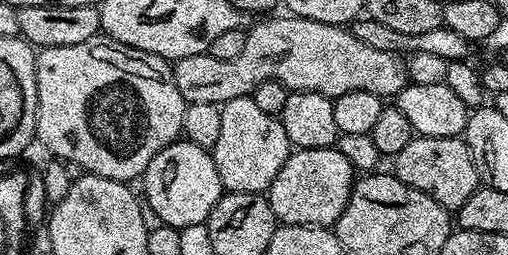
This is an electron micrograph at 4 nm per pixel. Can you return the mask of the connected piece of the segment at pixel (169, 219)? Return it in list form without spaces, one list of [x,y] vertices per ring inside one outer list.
[[[186,140],[161,148],[161,152],[149,160],[147,171],[141,176],[142,182],[145,204],[157,212],[162,225],[176,228],[206,223],[225,193],[211,151]]]

